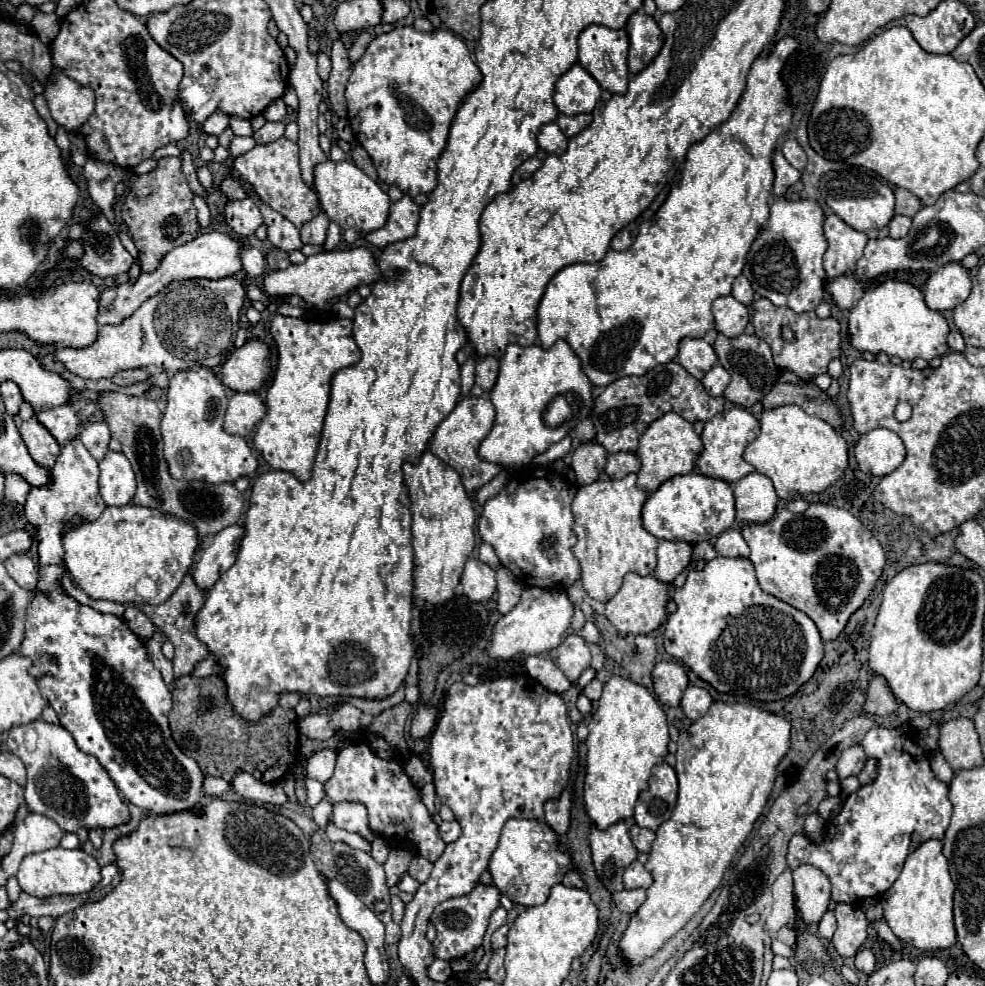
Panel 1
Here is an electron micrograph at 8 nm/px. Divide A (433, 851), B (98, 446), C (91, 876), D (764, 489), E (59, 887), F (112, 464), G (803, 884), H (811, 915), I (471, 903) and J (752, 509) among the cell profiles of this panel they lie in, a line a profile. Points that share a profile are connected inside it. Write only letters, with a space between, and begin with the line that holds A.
A
B
C E
D J
F
G H
I

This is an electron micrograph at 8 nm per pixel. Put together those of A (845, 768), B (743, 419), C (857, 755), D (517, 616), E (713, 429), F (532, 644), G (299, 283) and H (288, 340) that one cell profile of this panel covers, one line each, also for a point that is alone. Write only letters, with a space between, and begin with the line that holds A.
A C
B E
D F
G
H

